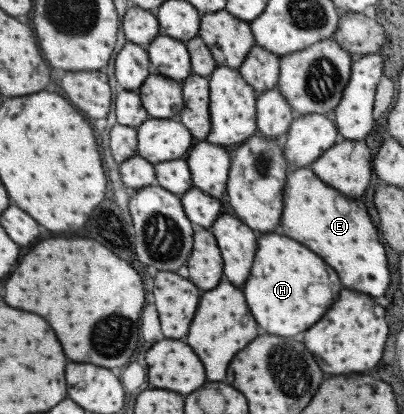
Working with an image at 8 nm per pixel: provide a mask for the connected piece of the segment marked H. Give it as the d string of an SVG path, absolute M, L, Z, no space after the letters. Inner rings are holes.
M264 234L258 238L254 264L242 288L256 324L274 336L296 336L310 328L330 308L340 290L338 276L322 258L282 234Z

